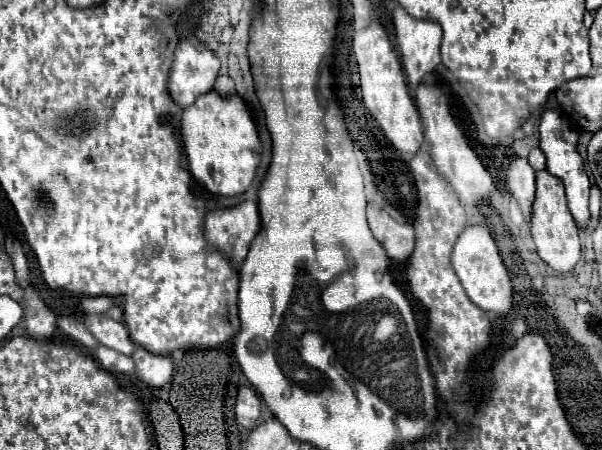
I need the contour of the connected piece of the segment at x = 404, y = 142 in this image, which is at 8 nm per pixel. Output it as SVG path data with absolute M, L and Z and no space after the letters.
M371 23L367 29L355 33L353 37L353 51L359 65L361 75L361 91L363 91L363 103L369 109L369 113L377 119L379 127L385 131L391 145L401 153L417 153L423 145L423 131L417 107L409 95L409 89L405 85L405 75L401 71L401 63L391 47L391 41L385 33L385 29L379 23Z

